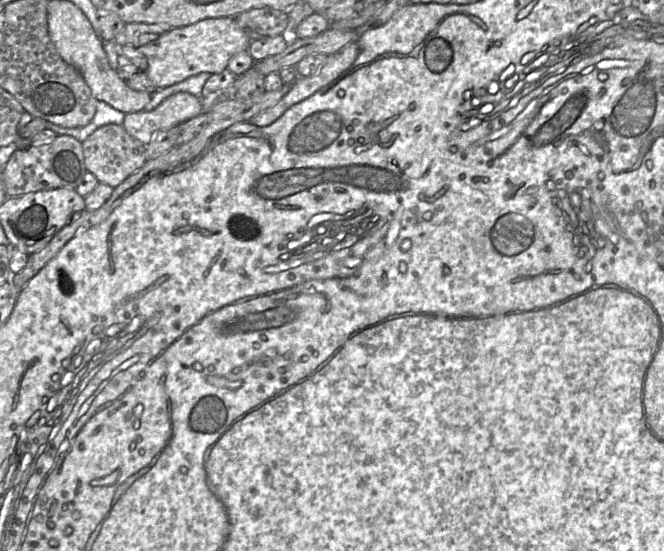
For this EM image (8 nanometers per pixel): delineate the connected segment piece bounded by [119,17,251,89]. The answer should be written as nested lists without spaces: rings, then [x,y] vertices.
[[[215,17],[172,27],[157,39],[139,47],[125,44],[119,48],[120,54],[127,57],[138,68],[138,72],[146,74],[156,89],[163,89],[201,72],[222,72],[235,54],[248,49],[250,42],[251,39],[235,17]]]

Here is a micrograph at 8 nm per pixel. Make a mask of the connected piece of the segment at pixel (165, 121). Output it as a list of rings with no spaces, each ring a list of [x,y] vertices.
[[[178,92],[151,111],[126,114],[122,125],[129,135],[147,145],[156,134],[202,113],[203,99],[187,92]]]

